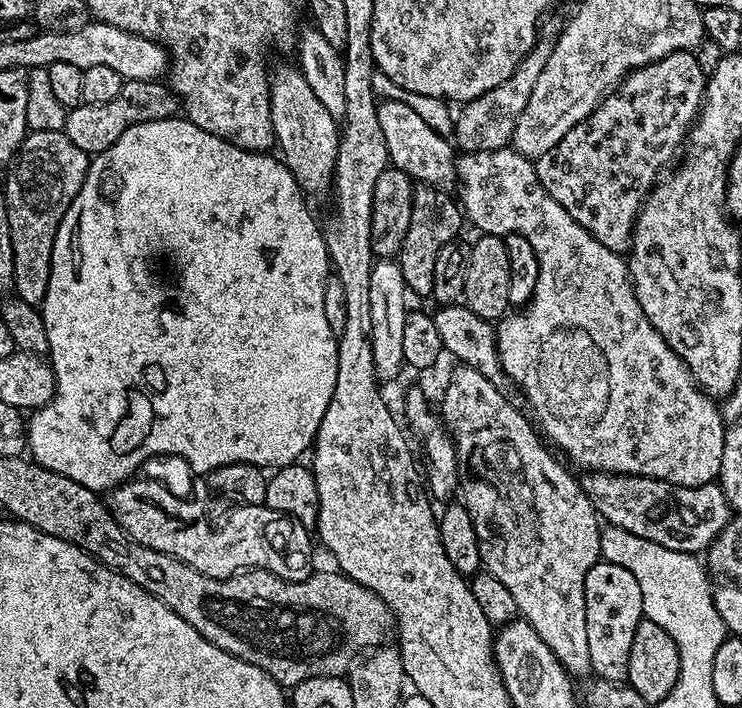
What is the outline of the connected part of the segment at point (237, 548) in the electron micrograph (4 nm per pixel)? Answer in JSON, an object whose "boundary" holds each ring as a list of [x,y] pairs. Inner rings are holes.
{"boundary":[[[133,478],[118,488],[111,489],[110,507],[112,517],[122,526],[122,530],[134,542],[146,546],[150,550],[158,550],[162,554],[170,554],[182,562],[186,562],[194,570],[210,578],[225,580],[237,572],[260,568],[283,580],[304,580],[313,571],[312,540],[309,529],[289,516],[278,514],[265,508],[263,504],[240,504],[228,516],[228,521],[221,528],[211,528],[204,517],[204,504],[200,500],[183,500],[175,496],[168,488],[163,488],[156,480],[140,480]]]}

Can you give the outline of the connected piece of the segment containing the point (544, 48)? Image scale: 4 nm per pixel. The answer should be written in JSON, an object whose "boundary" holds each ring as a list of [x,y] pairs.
{"boundary":[[[539,39],[534,47],[527,52],[526,58],[515,68],[514,74],[507,79],[502,86],[496,86],[494,90],[487,91],[486,94],[476,99],[467,101],[460,112],[454,118],[452,136],[459,151],[465,152],[489,152],[491,149],[507,147],[511,141],[514,126],[526,108],[530,93],[534,90],[534,85],[538,82],[538,77],[542,74],[543,67],[550,60],[553,53],[553,39]]]}

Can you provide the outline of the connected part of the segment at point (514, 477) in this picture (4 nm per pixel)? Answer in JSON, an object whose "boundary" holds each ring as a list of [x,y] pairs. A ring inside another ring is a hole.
{"boundary":[[[461,364],[455,365],[455,367],[448,376],[448,385],[444,388],[444,397],[440,400],[440,408],[438,404],[438,412],[442,417],[442,423],[448,435],[452,437],[452,443],[456,446],[456,463],[459,471],[462,473],[462,492],[464,488],[462,503],[467,508],[470,518],[474,522],[474,530],[478,534],[480,559],[483,567],[491,576],[498,578],[498,582],[502,582],[502,586],[506,586],[506,590],[510,590],[510,594],[516,603],[517,613],[527,620],[530,626],[534,626],[538,638],[542,638],[542,642],[546,642],[546,646],[550,646],[554,658],[558,658],[560,665],[568,671],[568,675],[573,678],[579,678],[579,676],[586,674],[589,675],[592,672],[592,663],[590,662],[590,645],[586,639],[586,590],[584,587],[586,586],[586,574],[601,559],[600,531],[602,529],[602,521],[597,516],[596,508],[590,502],[590,498],[582,490],[579,479],[575,475],[572,477],[544,449],[545,441],[542,439],[541,433],[534,427],[533,421],[527,415],[524,417],[507,400],[509,397],[505,393],[499,392],[487,378],[479,374],[478,370]]]}

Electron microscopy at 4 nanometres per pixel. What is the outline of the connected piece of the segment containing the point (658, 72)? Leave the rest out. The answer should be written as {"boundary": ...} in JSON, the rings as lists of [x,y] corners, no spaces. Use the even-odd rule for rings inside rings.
{"boundary":[[[695,51],[666,54],[666,58],[650,62],[625,76],[581,124],[572,127],[570,134],[566,134],[554,150],[546,150],[546,154],[535,157],[536,173],[546,194],[550,194],[574,222],[598,238],[602,246],[611,252],[627,253],[636,216],[661,175],[660,167],[670,163],[675,156],[677,159],[685,147],[688,133],[704,102],[705,83],[706,77],[698,66]]]}

